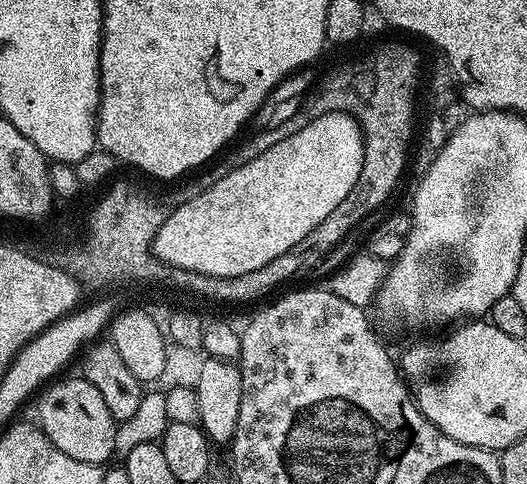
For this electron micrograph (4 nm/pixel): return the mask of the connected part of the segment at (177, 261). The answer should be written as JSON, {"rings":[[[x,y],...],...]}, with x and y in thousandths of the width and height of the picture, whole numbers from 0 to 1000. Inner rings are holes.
{"rings":[[[620,231],[590,248],[565,277],[537,287],[465,341],[436,349],[429,366],[416,368],[366,415],[328,428],[298,479],[287,519],[321,554],[343,552],[414,574],[474,566],[543,525],[607,459],[626,452],[664,393],[672,393],[689,333],[691,279],[683,275],[683,254],[658,231]]]}

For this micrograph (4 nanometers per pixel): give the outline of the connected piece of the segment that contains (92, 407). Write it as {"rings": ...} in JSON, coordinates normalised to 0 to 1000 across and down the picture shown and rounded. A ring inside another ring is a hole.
{"rings":[[[157,777],[97,791],[72,831],[72,876],[91,909],[127,944],[173,959],[207,957],[220,917],[220,870],[194,814]]]}

